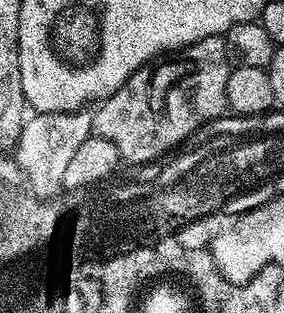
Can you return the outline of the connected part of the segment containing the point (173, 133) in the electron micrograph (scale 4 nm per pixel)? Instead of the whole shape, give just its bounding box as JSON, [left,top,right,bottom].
[91,37,233,166]

